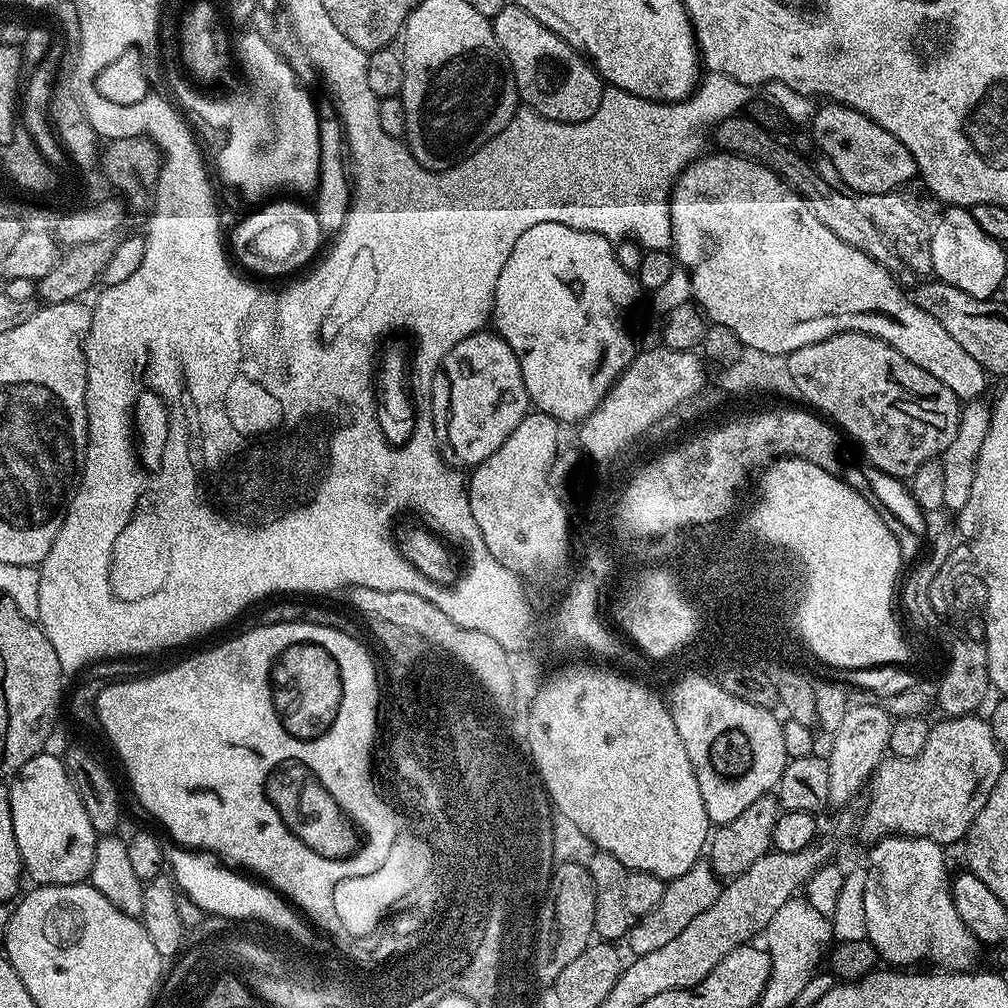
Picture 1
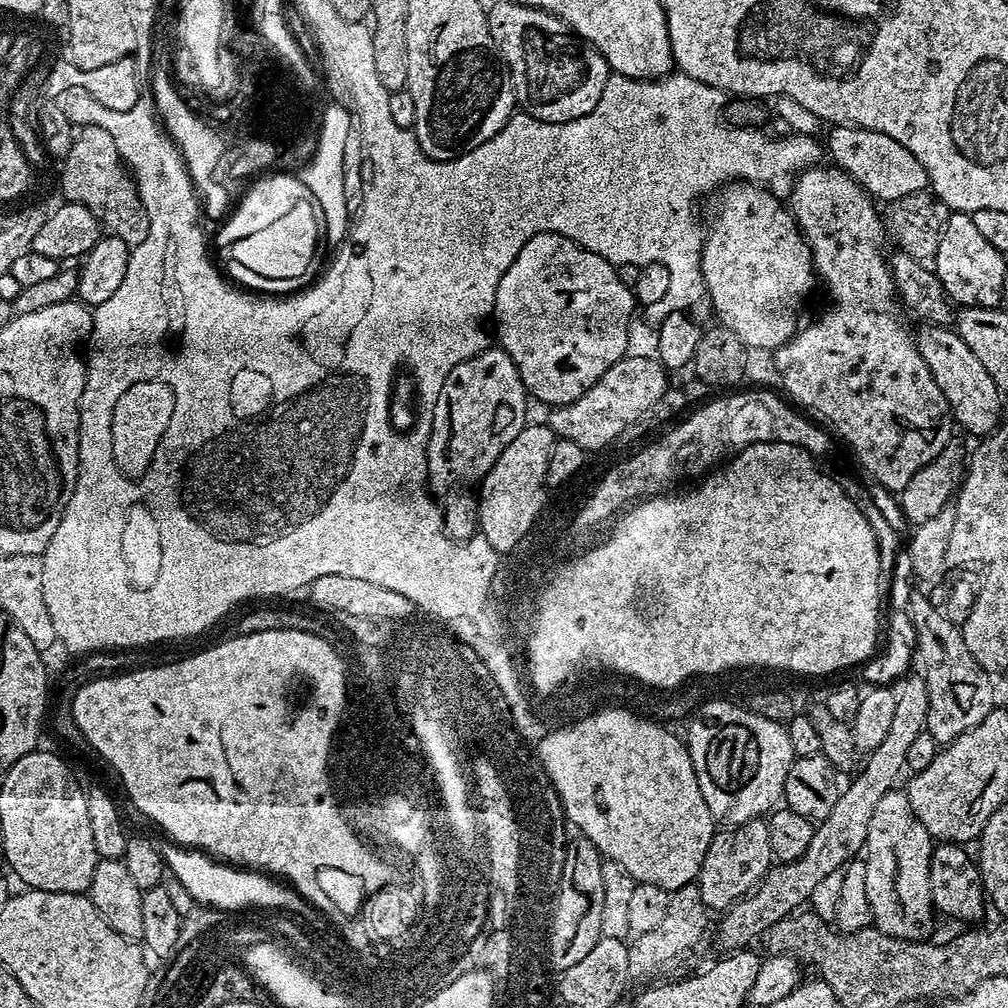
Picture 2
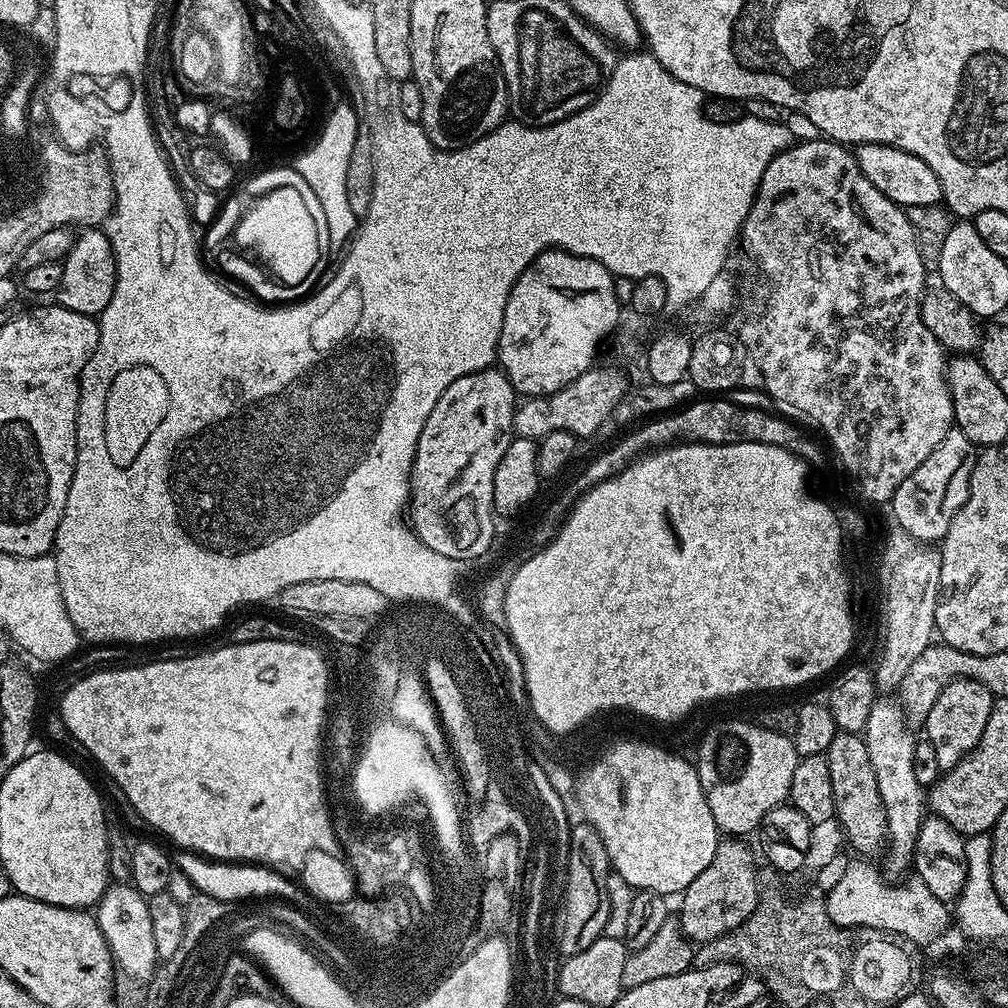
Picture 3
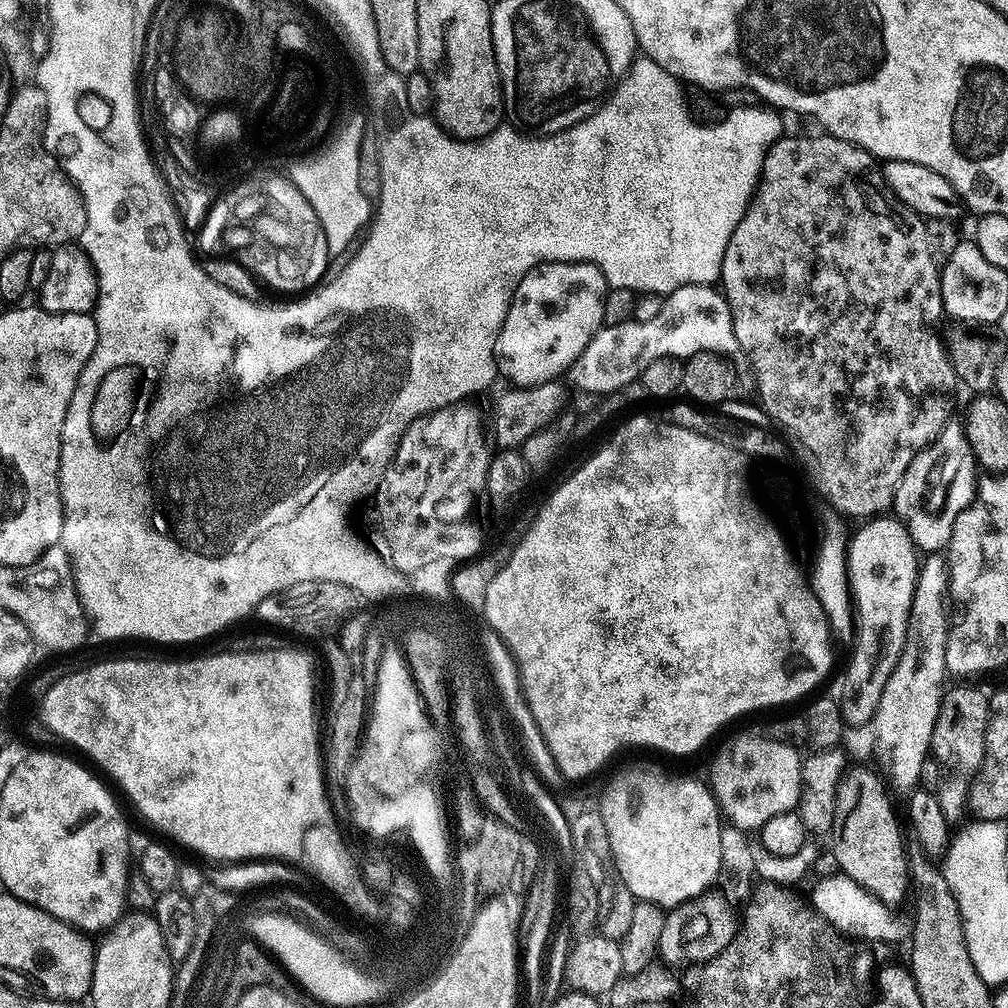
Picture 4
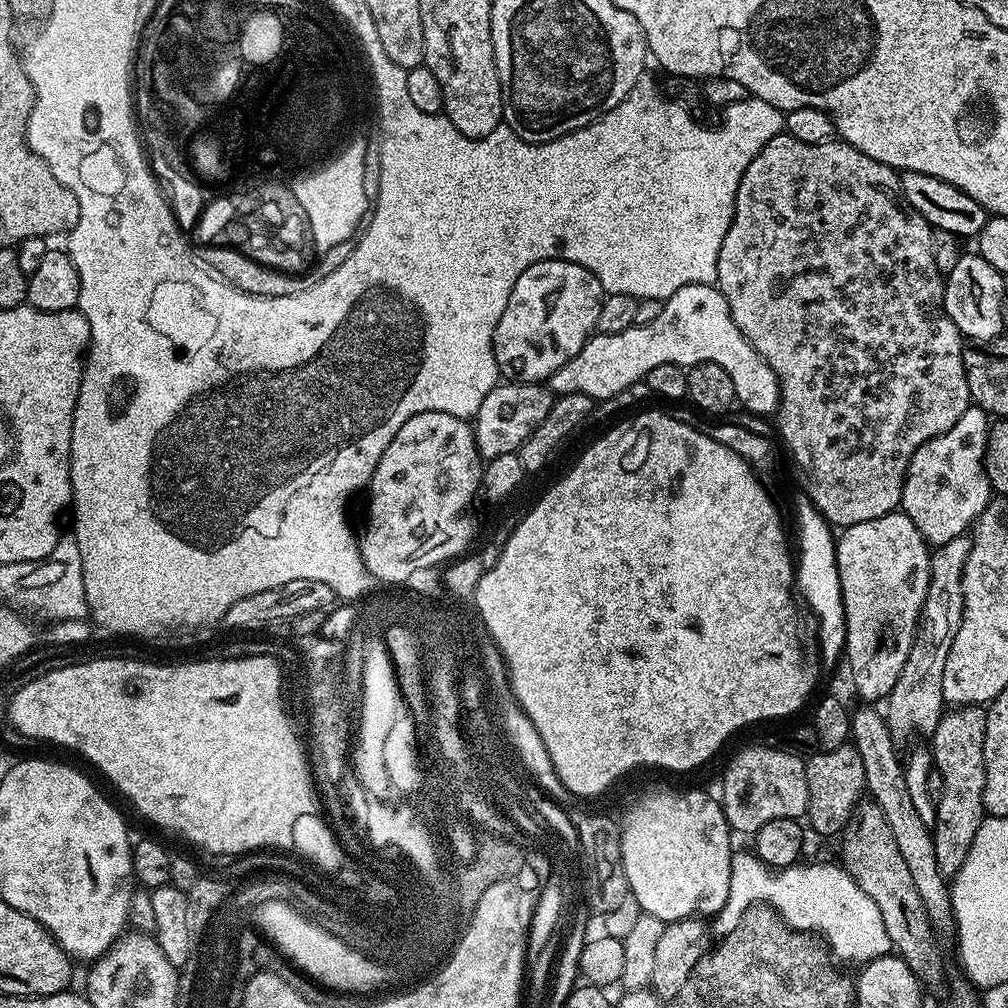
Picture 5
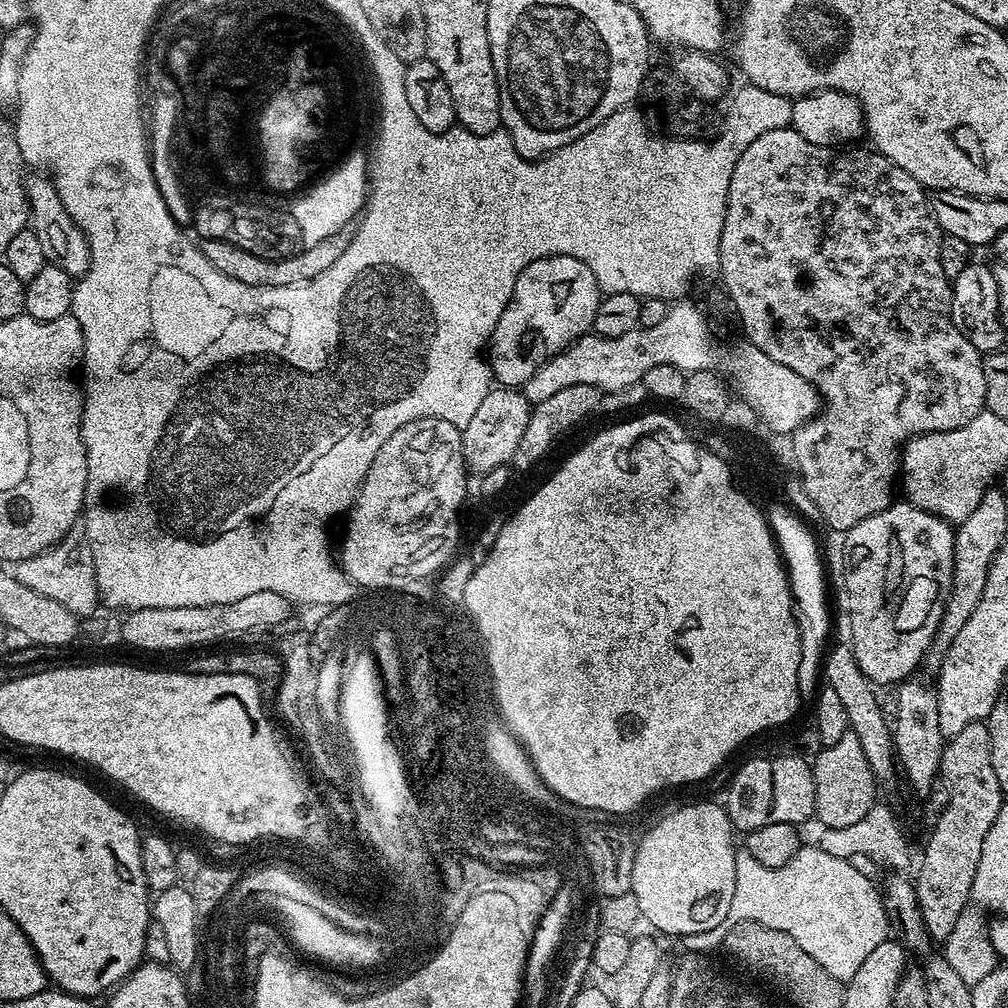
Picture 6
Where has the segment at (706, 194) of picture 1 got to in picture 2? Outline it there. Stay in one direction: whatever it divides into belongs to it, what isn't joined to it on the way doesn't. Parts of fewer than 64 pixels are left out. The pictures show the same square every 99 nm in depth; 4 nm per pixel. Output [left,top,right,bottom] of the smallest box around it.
[700,182,1002,438]

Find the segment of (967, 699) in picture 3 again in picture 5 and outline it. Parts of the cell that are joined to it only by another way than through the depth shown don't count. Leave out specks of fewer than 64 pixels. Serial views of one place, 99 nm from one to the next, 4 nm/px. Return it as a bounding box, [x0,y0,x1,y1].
[930,706,988,878]

